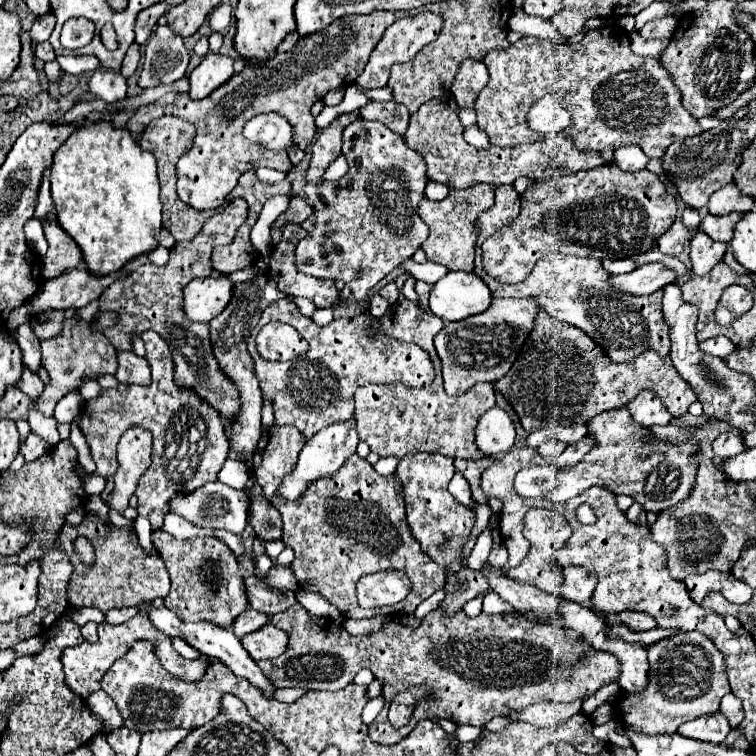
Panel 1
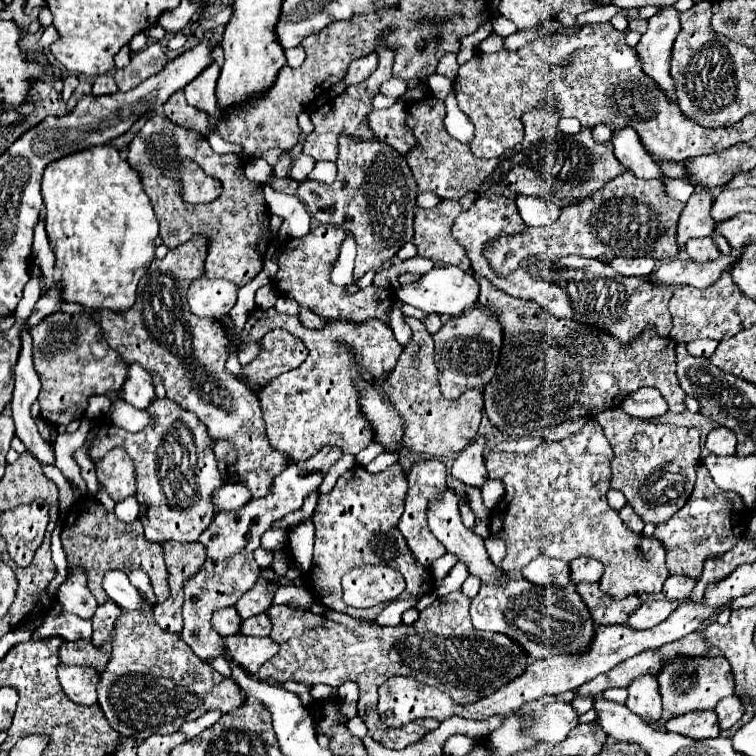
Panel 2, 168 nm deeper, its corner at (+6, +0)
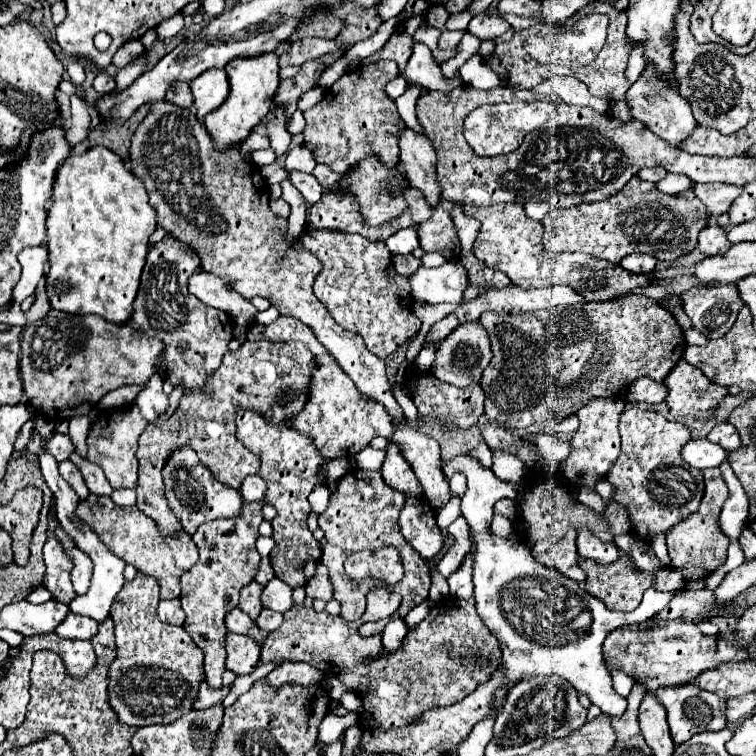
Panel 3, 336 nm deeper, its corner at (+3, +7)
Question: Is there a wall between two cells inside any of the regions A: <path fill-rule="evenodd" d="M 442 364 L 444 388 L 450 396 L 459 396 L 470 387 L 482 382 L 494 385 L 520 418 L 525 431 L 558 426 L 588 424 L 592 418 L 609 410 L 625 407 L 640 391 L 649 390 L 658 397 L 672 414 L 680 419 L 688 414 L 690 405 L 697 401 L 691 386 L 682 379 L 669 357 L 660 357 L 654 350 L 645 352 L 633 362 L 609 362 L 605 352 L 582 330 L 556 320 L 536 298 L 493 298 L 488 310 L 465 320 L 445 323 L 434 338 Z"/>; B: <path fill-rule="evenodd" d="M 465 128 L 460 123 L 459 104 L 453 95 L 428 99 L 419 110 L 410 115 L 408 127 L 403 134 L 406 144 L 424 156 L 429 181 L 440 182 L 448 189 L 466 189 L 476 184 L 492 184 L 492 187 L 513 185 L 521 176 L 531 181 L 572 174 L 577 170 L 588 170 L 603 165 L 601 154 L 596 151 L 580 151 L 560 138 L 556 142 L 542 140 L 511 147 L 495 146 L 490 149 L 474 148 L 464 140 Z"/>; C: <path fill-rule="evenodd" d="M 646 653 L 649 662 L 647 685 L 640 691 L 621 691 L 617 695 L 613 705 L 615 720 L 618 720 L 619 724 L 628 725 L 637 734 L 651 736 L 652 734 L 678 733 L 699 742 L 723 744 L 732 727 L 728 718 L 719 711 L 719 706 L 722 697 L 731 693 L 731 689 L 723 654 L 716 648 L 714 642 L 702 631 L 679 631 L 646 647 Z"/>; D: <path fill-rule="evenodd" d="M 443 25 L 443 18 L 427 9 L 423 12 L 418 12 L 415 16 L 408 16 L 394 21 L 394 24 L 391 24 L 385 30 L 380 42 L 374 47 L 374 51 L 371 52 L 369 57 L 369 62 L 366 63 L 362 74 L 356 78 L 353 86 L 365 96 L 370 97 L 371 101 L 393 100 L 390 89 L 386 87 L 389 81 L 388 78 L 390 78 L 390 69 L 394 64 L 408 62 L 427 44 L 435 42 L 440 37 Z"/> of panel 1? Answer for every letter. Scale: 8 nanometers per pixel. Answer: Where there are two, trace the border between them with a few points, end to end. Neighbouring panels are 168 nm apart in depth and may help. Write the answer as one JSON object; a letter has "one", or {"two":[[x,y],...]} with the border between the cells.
{"A":{"two":[[542,308],[535,316],[534,329],[527,336],[511,366],[492,384]]},"B":"one","C":{"two":[[718,711],[703,713],[693,719],[684,721],[677,728],[677,732]]},"D":{"two":[[355,83],[367,88],[385,87]]}}

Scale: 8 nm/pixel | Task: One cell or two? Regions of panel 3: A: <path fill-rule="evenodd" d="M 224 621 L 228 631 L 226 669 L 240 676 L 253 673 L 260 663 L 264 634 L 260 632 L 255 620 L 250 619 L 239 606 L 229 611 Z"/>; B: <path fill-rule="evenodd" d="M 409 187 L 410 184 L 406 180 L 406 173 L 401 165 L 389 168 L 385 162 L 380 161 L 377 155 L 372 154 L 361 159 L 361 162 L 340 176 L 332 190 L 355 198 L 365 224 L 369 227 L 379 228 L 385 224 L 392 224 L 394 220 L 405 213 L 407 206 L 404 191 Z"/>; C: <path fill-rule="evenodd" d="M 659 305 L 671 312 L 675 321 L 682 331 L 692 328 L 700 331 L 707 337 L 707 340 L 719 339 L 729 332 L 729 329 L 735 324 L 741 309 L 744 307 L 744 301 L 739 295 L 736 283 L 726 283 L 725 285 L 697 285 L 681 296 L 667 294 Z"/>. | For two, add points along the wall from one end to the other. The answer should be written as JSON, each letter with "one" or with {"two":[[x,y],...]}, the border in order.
{"A":{"two":[[228,632],[247,634],[261,642]]},"B":"one","C":{"two":[[680,296],[682,308],[692,327]]}}

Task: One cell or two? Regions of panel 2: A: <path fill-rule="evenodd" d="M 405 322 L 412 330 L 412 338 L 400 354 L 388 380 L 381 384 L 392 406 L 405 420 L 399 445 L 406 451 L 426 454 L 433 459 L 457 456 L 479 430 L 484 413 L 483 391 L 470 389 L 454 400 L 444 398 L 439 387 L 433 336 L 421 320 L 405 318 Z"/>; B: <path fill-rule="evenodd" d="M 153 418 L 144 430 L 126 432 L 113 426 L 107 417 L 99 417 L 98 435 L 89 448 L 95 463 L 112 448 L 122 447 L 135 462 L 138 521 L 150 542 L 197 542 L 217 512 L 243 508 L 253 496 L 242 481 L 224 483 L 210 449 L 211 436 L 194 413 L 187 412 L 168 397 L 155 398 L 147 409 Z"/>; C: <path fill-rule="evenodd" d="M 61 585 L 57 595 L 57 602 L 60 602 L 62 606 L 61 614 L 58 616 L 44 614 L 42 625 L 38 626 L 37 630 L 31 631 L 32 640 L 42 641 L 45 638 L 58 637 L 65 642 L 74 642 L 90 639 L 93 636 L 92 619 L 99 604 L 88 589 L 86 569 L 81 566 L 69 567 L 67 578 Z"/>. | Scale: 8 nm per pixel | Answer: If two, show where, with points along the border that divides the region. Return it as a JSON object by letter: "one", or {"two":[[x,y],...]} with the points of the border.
{"A":"one","B":{"two":[[225,483],[212,497],[217,511]]},"C":{"two":[[61,613],[74,613],[82,618],[89,618],[91,620]]}}

